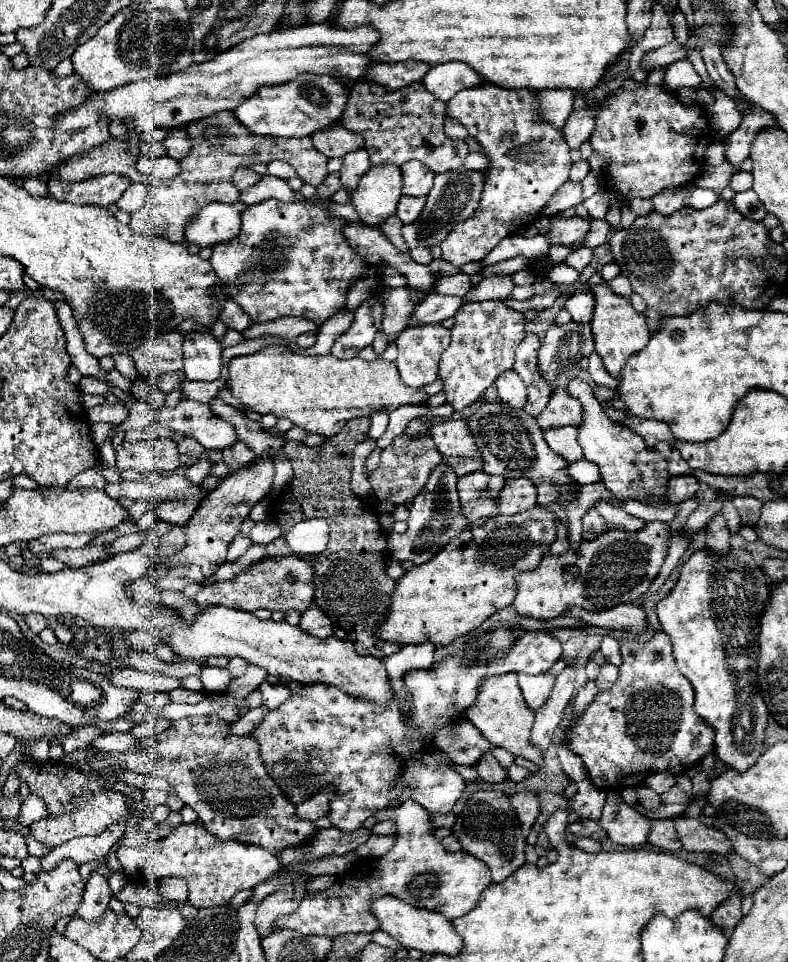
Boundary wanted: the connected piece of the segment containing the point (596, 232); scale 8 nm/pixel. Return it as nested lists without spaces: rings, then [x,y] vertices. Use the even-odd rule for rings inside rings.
[[[594,219],[592,225],[590,225],[590,231],[588,231],[588,241],[586,241],[586,247],[598,247],[598,245],[604,245],[608,241],[608,233],[610,233],[610,225],[606,221],[598,221]]]

